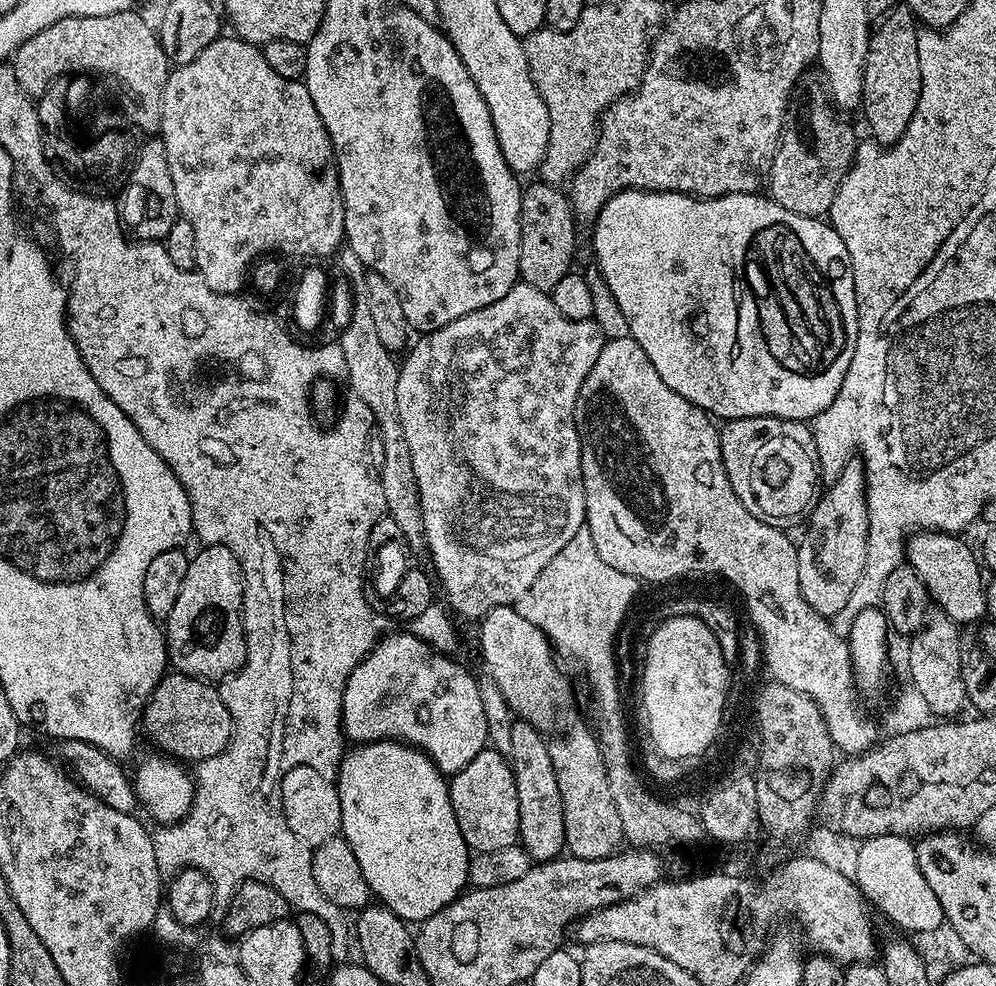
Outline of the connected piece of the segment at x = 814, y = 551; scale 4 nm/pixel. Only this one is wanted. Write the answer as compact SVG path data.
M853 458L844 465L842 471L834 477L832 484L823 489L820 500L814 506L814 510L808 515L804 537L798 540L796 544L796 553L798 554L798 586L802 586L802 598L806 598L808 605L813 608L820 616L836 618L839 612L843 613L850 602L850 594L854 594L854 586L858 586L858 578L862 578L864 567L866 566L866 546L868 545L868 486L864 483L864 462L863 459Z

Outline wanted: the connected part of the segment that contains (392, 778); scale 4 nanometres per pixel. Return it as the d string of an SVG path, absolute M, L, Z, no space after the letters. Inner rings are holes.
M373 740L353 748L356 748L353 752L345 751L343 753L340 767L334 776L334 783L338 790L338 802L342 810L340 832L350 846L350 850L354 850L354 858L358 858L358 866L362 866L362 875L366 877L373 897L380 904L405 922L429 920L434 914L438 914L438 910L453 904L470 884L470 849L462 838L462 830L458 830L458 818L454 818L454 806L450 802L448 793L449 781L446 779L445 773L437 768L435 762L426 753L420 751L419 748L412 747L411 744L405 744L399 740Z

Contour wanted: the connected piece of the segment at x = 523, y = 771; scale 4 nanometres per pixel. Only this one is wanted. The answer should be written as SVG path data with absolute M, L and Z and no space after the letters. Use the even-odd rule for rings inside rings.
M516 718L510 726L510 754L514 782L518 790L518 814L520 815L519 843L533 861L557 859L565 851L564 815L562 794L558 794L558 782L554 778L554 766L550 763L548 740L541 729L530 722Z

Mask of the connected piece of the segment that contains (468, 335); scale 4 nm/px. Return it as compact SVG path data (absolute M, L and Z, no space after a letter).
M518 282L505 296L498 298L498 302L494 302L488 308L474 310L470 314L466 314L438 330L421 335L419 337L420 341L417 344L415 341L407 349L406 355L403 357L405 360L402 360L400 373L398 374L398 418L402 422L402 434L406 438L406 443L410 445L410 462L414 466L414 478L418 484L418 498L422 506L422 526L424 527L426 552L427 555L432 555L433 569L431 568L431 571L434 573L435 579L438 581L438 584L438 579L440 579L440 584L444 587L445 594L448 595L449 603L447 602L447 605L452 610L454 608L456 611L461 612L464 616L479 618L485 616L492 608L515 605L516 601L522 598L522 594L526 594L526 590L530 590L530 586L534 586L534 578L538 578L538 574L542 574L542 570L546 570L546 565L550 563L550 558L554 558L554 554L558 554L558 550L562 550L562 546L566 546L566 542L570 542L570 538L574 538L574 534L578 534L578 530L585 527L584 479L582 478L582 466L580 465L580 435L576 429L576 399L582 390L582 382L586 382L586 374L590 374L590 366L594 366L594 362L598 362L598 354L602 350L606 339L606 333L596 323L595 319L571 320L566 318L562 314L562 310L558 310L558 306L554 306L549 293L539 292L534 290L534 286Z

